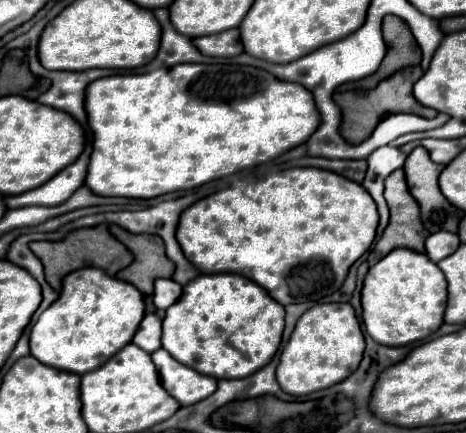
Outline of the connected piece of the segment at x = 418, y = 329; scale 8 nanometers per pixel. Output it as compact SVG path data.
M398 248L374 264L362 288L362 320L374 342L382 346L406 346L434 334L446 308L444 272L426 254Z

